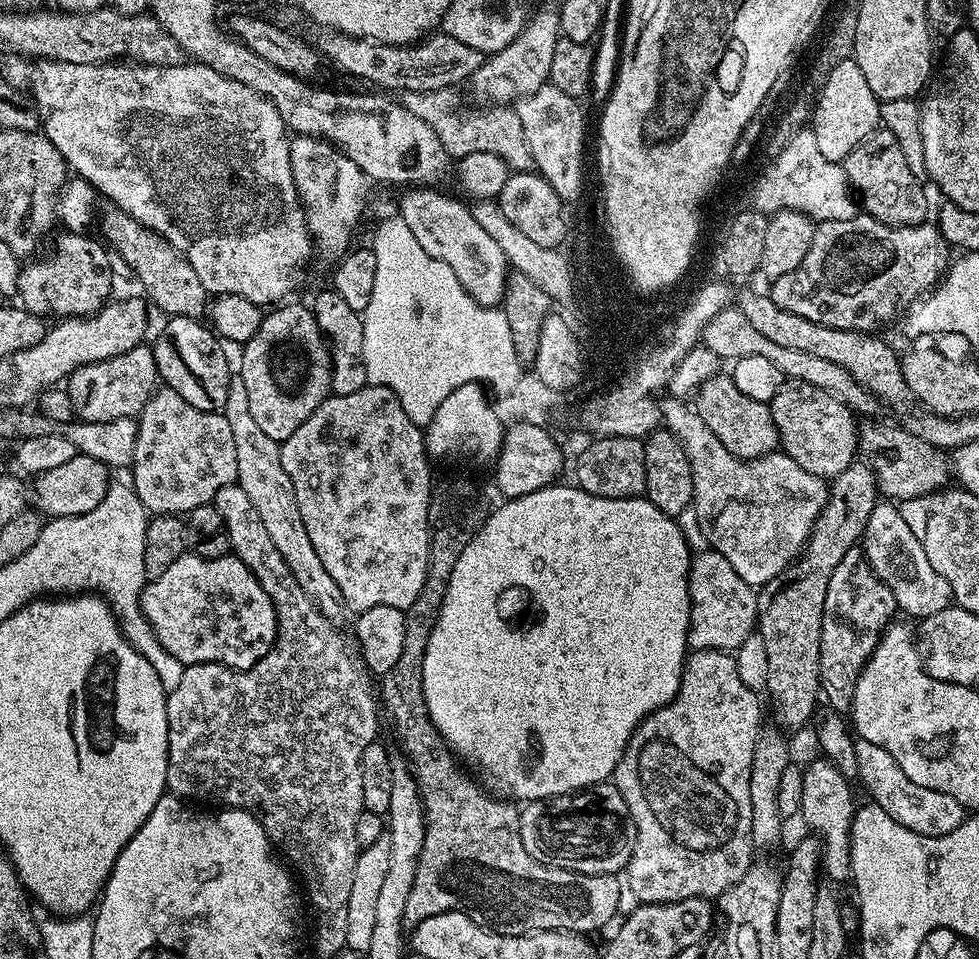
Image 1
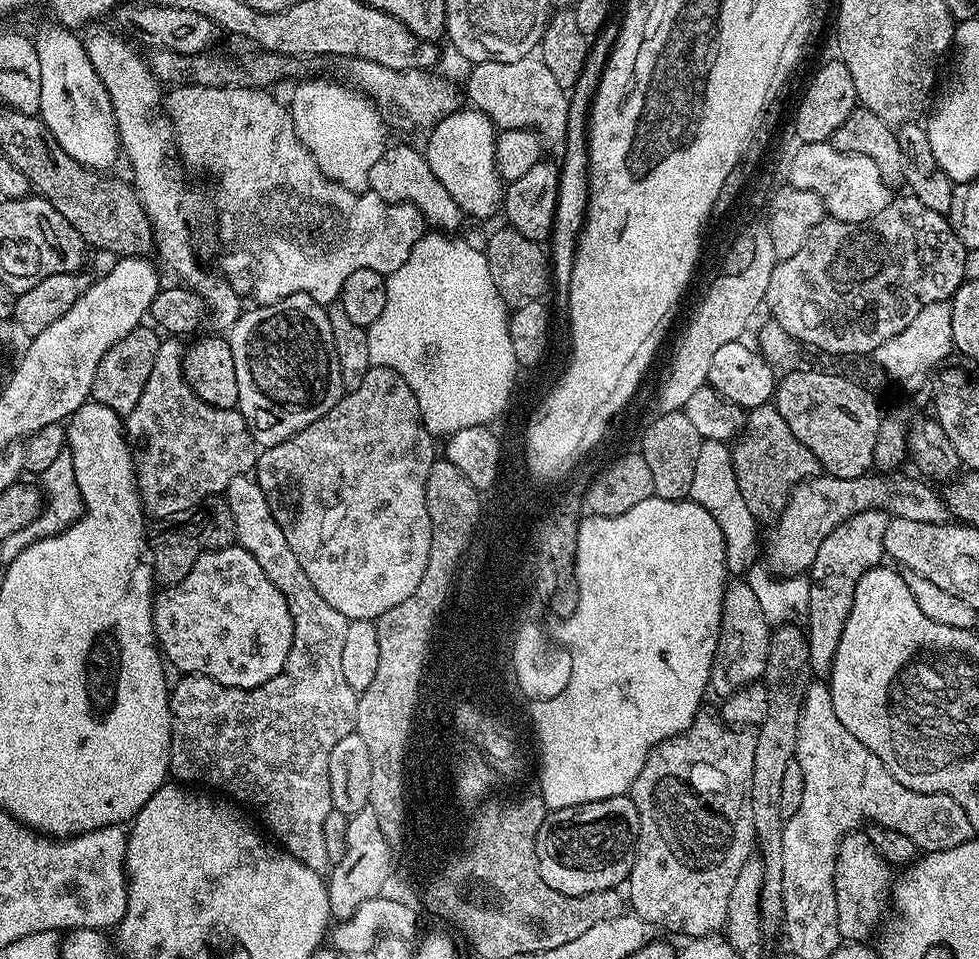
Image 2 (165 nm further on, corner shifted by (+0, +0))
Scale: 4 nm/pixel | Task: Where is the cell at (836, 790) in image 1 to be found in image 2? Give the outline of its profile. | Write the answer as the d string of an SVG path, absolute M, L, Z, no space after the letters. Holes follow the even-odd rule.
M853 830L841 839L834 866L834 902L838 906L841 941L867 941L867 936L885 923L884 915L890 912L890 889L893 883L893 869L878 854L878 850L874 850L867 831Z

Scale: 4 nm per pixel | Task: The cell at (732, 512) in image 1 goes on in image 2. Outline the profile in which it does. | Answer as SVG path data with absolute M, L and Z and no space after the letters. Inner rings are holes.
M827 474L812 477L804 480L792 489L788 504L784 508L784 513L775 521L772 533L768 536L768 560L773 572L780 576L799 576L807 573L812 567L815 556L818 555L818 546L822 546L822 541L826 539L826 534L834 530L846 518L853 516L855 512L862 510L874 510L883 508L892 518L910 518L910 522L930 522L931 524L949 523L950 513L943 495L939 491L935 492L931 483L923 479L912 476L900 476L901 474L869 474L858 478L834 478Z

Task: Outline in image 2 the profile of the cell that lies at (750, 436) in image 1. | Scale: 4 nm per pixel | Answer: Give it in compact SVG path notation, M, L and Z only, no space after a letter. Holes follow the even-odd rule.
M772 402L747 413L746 427L731 445L731 452L734 475L746 502L746 510L750 510L750 514L760 522L779 518L784 513L792 489L822 472L818 458L814 458L798 438L794 438L794 430L786 426L786 418L782 418Z

